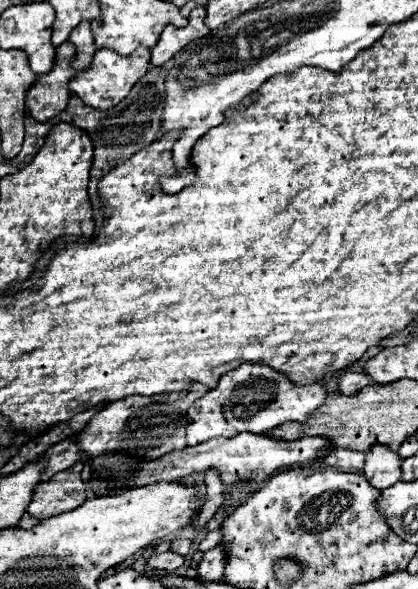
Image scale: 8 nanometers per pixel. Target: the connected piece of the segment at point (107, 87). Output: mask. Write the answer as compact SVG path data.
M138 47L132 55L122 57L116 55L112 49L98 49L92 61L92 67L88 71L80 71L72 81L70 81L70 91L78 95L86 105L94 109L110 109L118 105L124 95L130 93L130 89L146 75L150 67L150 49L148 47Z

